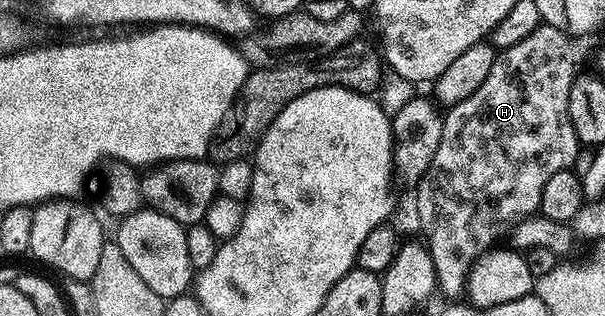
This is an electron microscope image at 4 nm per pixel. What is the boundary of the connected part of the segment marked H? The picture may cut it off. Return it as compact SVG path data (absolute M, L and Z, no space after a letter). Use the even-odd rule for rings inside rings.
M545 23L539 25L536 31L532 31L532 35L528 35L528 39L520 39L520 43L516 43L516 47L501 50L494 58L492 71L488 71L488 79L484 79L484 83L480 83L480 87L476 87L476 91L472 91L472 95L468 95L468 99L464 99L464 103L449 106L448 112L442 118L440 147L436 147L436 155L432 155L432 163L428 167L428 171L424 171L424 175L417 183L416 192L418 194L414 197L414 205L418 208L418 221L422 224L423 231L426 232L427 238L425 237L425 240L428 242L428 248L432 255L432 263L436 267L437 292L439 294L442 292L444 296L450 297L446 299L458 299L465 294L466 274L470 272L475 261L486 252L487 248L495 244L494 225L500 224L501 221L511 220L510 222L513 222L515 219L537 214L542 208L544 183L548 183L548 179L552 179L552 175L556 175L556 171L564 171L575 164L573 161L578 157L580 142L572 127L572 119L568 115L568 95L572 91L572 83L576 76L574 45L569 40L573 41L563 30Z

